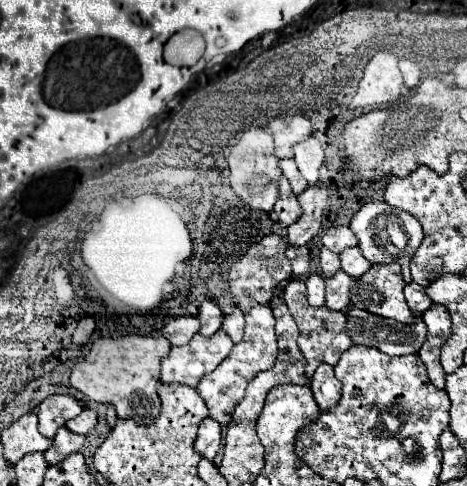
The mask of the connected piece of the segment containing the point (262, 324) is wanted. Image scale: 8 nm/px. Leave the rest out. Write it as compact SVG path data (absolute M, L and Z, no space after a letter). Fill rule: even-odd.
M256 305L250 309L250 313L246 315L246 327L244 327L242 339L246 341L236 343L230 355L216 367L216 371L212 371L210 375L204 375L196 387L196 391L200 393L200 397L208 407L208 417L218 421L220 425L230 423L232 411L238 405L238 401L244 397L246 385L254 379L254 375L270 369L276 361L278 347L276 347L276 333L274 333L274 315L268 305Z

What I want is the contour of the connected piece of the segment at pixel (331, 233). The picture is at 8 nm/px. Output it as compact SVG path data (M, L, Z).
M342 225L330 227L330 229L324 233L322 243L324 243L326 249L330 249L330 251L334 251L334 253L342 253L344 249L358 245L356 235L354 235L348 227L342 227Z

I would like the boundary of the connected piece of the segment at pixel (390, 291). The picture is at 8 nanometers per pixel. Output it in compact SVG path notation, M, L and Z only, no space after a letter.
M398 263L372 265L350 287L350 305L400 323L412 323L412 311L404 299L404 279Z

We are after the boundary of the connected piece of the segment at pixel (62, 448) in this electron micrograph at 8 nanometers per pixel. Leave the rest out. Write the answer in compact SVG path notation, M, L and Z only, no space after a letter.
M66 427L58 429L58 433L52 439L52 447L44 453L48 465L58 465L62 459L66 459L70 453L80 451L84 445L84 437L82 435L74 435L72 431L68 431Z

